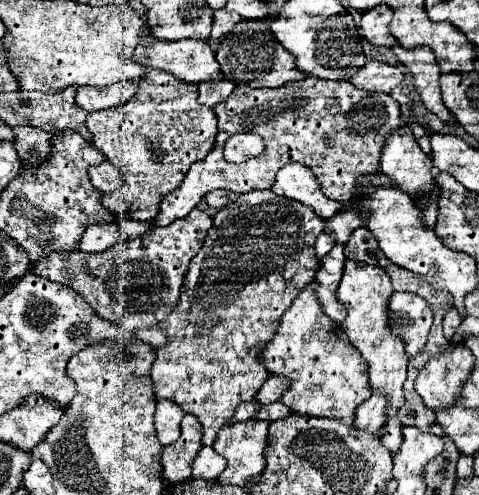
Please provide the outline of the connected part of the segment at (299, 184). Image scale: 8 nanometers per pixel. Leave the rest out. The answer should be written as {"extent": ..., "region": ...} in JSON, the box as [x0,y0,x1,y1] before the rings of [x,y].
{"extent":[272,163,342,219],"region":[[[288,163],[276,175],[276,183],[272,187],[276,195],[286,199],[294,199],[302,205],[308,205],[322,219],[330,219],[334,213],[342,209],[342,203],[328,199],[322,191],[310,169],[298,163]]]}

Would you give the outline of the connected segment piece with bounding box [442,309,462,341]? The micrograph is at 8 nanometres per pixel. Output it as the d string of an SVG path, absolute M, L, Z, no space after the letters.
M450 309L448 313L446 313L446 317L444 317L444 337L448 339L448 341L452 341L452 335L454 335L454 331L458 329L458 325L460 325L460 321L462 321L462 317L458 315L458 311L456 309Z

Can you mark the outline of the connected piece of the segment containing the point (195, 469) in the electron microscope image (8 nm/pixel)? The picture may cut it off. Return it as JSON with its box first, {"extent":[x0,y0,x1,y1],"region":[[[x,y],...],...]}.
{"extent":[192,447,226,479],"region":[[[202,447],[196,459],[192,461],[192,477],[216,479],[226,467],[226,459],[218,455],[212,447]]]}

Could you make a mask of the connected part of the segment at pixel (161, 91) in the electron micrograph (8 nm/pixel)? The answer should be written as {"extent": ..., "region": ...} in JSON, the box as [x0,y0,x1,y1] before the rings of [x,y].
{"extent":[86,69,216,223],"region":[[[158,69],[142,77],[138,93],[124,105],[94,111],[86,119],[92,133],[92,145],[124,175],[126,187],[118,193],[106,193],[102,205],[118,217],[152,223],[158,215],[158,203],[164,195],[178,189],[192,163],[202,161],[216,139],[214,109],[198,103],[196,85],[178,81]]]}

